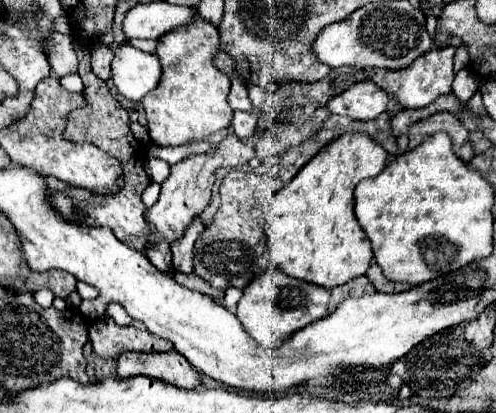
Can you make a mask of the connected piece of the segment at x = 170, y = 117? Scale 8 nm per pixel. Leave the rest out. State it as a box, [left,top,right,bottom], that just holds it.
[142,16,234,146]

